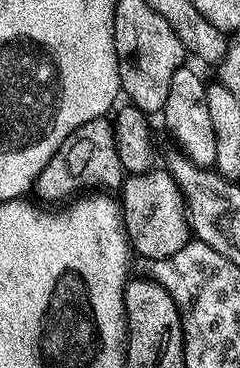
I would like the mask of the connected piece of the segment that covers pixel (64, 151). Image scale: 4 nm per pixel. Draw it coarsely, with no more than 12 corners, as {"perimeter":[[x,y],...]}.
{"perimeter":[[108,118],[79,125],[31,191],[53,203],[123,172]]}

